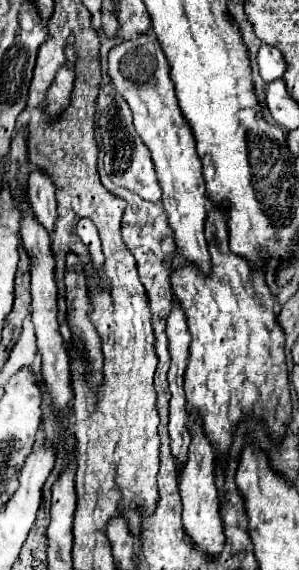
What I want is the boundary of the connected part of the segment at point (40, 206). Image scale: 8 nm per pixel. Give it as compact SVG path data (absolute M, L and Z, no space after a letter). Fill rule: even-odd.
M34 168L30 172L28 182L28 200L32 204L32 210L36 214L36 220L44 224L44 228L52 230L56 222L56 198L54 198L56 186L50 180L48 174L44 174L40 168Z

